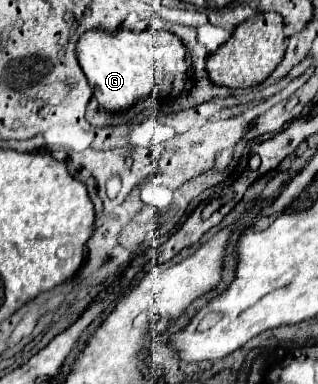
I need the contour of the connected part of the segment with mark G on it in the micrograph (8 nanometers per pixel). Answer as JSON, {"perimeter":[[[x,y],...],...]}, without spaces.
{"perimeter":[[[118,29],[114,33],[88,31],[78,41],[78,61],[80,67],[94,89],[98,103],[110,111],[126,111],[138,101],[156,97],[158,101],[174,101],[184,93],[190,79],[190,69],[186,63],[186,45],[180,37],[168,31],[146,29],[142,33]]]}

